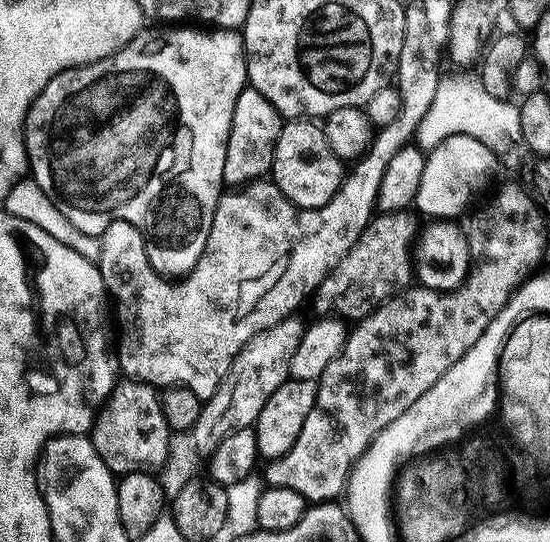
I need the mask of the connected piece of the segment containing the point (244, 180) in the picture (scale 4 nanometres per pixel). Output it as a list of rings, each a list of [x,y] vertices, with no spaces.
[[[249,87],[243,89],[236,99],[236,111],[232,111],[232,127],[226,140],[224,155],[224,182],[230,187],[245,187],[265,178],[274,168],[276,139],[284,124],[282,114],[260,95],[260,91]]]

